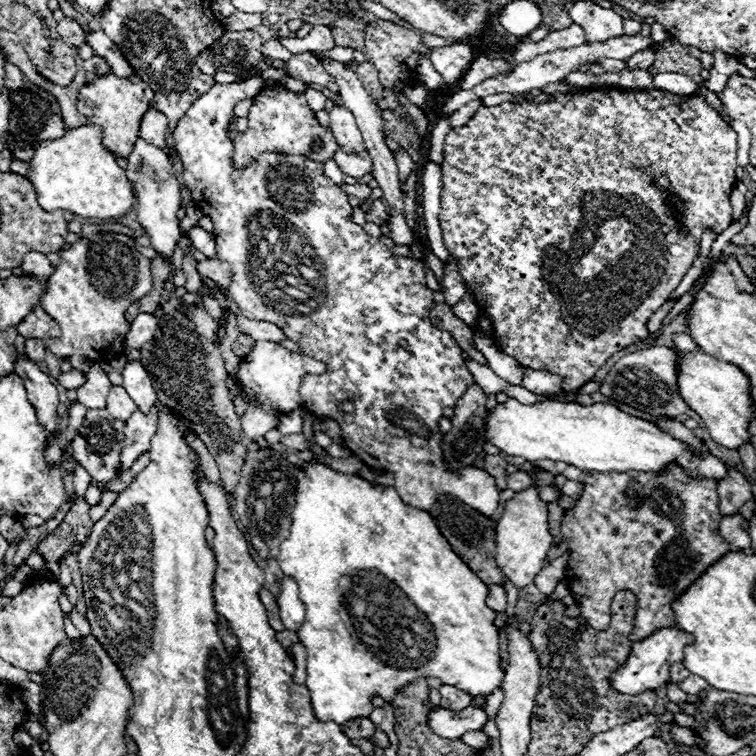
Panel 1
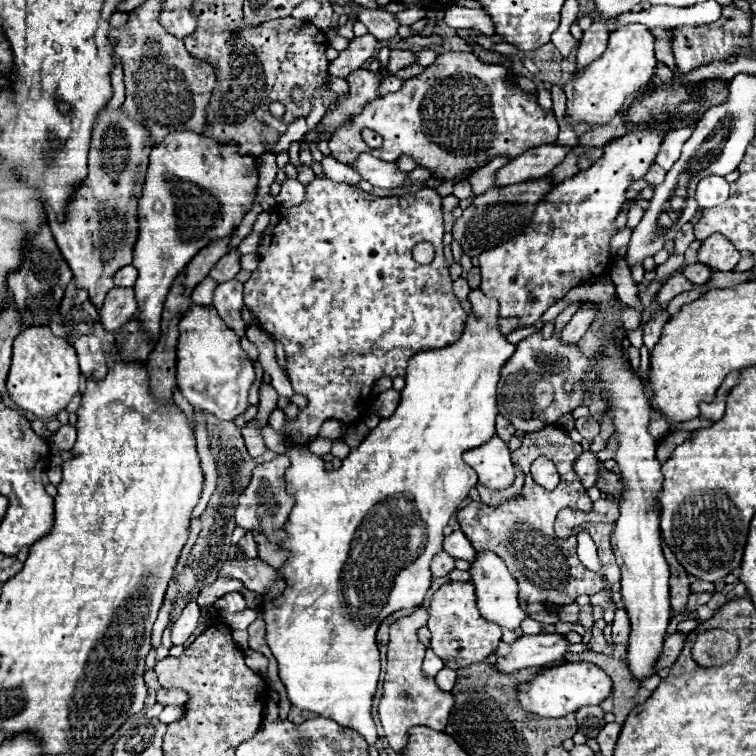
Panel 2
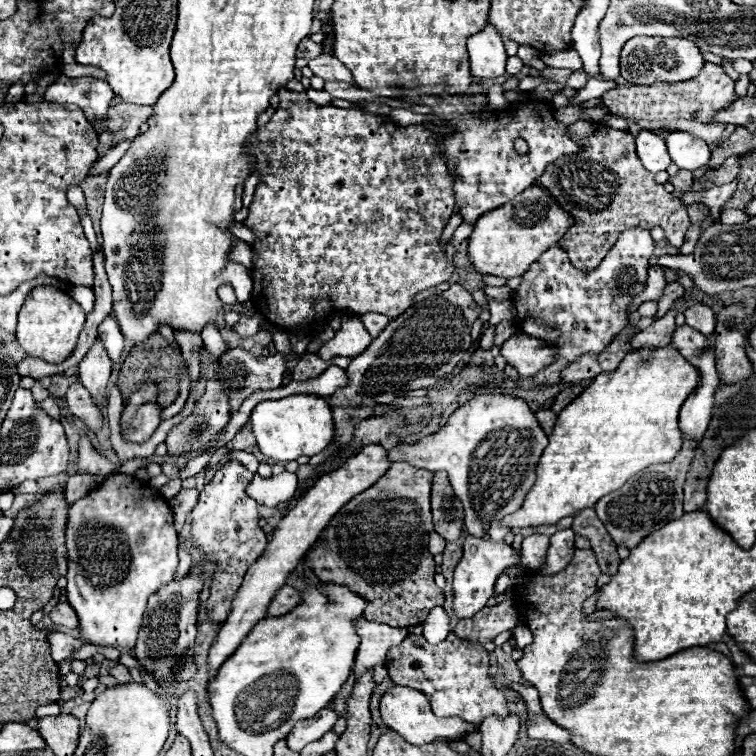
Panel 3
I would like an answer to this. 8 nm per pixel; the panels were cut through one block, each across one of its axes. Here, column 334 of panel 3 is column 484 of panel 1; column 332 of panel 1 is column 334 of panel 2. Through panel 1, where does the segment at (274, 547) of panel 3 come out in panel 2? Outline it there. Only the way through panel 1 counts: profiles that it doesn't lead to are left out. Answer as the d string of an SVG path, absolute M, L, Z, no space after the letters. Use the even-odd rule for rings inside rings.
M316 176L314 182L310 186L306 186L306 200L300 206L290 206L290 208L276 206L274 208L272 220L270 220L268 228L262 232L262 242L258 246L260 264L252 272L250 280L244 284L244 304L256 314L262 328L282 342L284 352L286 352L286 372L288 372L288 378L292 382L292 388L294 388L296 394L302 394L302 396L308 398L308 406L302 408L294 420L286 418L284 436L292 444L308 444L308 442L316 440L318 434L320 434L322 422L326 422L326 420L340 420L344 424L358 422L360 418L364 418L368 414L370 390L372 390L376 380L380 380L384 376L388 376L388 378L406 376L406 366L408 366L410 356L414 356L418 352L424 352L424 350L438 350L438 348L450 346L450 344L456 342L456 338L462 336L462 330L464 330L464 324L466 324L468 316L462 310L458 298L452 294L452 280L450 280L448 264L442 256L442 234L444 234L442 196L434 188L422 188L422 190L416 192L416 196L378 198L378 196L372 196L368 192L358 190L356 186L336 184L326 176ZM420 242L432 242L434 248L436 248L436 256L430 264L418 264L412 258L412 248ZM346 368L352 368L354 374L344 376L342 372Z

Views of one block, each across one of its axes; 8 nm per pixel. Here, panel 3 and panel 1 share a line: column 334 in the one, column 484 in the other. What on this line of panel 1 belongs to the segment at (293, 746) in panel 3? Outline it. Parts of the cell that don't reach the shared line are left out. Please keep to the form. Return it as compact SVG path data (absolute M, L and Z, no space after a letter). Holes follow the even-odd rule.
M436 706L428 714L428 726L432 728L432 732L450 740L458 740L466 732L480 730L484 722L486 722L486 712L478 710L476 706L464 708L460 712Z

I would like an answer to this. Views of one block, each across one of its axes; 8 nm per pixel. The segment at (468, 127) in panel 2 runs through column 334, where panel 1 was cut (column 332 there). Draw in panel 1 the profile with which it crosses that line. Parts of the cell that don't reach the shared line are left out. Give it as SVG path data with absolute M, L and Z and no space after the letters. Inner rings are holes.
M264 84L264 88L254 96L254 102L248 112L248 130L236 134L234 138L234 168L246 168L264 152L278 152L278 154L292 154L292 156L306 156L314 162L326 162L334 158L334 152L340 150L338 142L330 128L324 128L316 114L308 108L304 94L290 92L282 84ZM314 136L320 136L324 146L320 152L312 152L310 144Z

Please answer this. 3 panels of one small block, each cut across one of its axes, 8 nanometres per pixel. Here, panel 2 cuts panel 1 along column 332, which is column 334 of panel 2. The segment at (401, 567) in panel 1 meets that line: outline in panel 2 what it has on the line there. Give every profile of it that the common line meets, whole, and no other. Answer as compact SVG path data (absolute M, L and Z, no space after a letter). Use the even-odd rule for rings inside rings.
M472 290L468 300L472 302L472 314L466 320L466 328L462 338L446 348L440 350L428 350L428 352L420 352L416 356L410 358L408 362L408 374L406 374L406 386L402 390L402 400L396 408L396 412L390 418L382 418L380 424L366 436L366 440L348 454L348 458L342 462L340 470L330 470L326 472L322 466L322 458L314 456L308 452L308 446L290 446L290 460L292 466L286 472L286 482L288 482L288 492L294 496L294 508L290 512L288 524L284 524L286 530L286 540L280 542L282 550L290 552L290 558L286 560L286 564L282 568L276 570L276 576L270 584L270 588L264 592L262 602L260 602L260 610L266 622L266 644L272 650L274 658L278 660L278 672L280 672L280 680L286 686L288 692L288 700L292 702L292 706L300 708L300 710L308 710L314 712L322 718L330 718L334 722L338 722L340 726L350 726L356 732L360 732L366 742L372 746L378 740L376 734L376 726L372 722L372 698L375 696L376 684L378 684L378 674L380 674L380 654L378 654L378 646L376 646L376 630L378 626L394 612L404 610L404 608L416 608L422 604L426 590L430 588L430 562L434 558L434 554L442 552L442 540L444 540L444 526L448 524L448 520L452 518L452 514L458 510L460 502L468 496L470 488L474 488L478 484L478 476L476 472L462 462L462 454L466 450L472 450L476 446L486 444L494 434L494 420L498 416L496 410L496 384L500 380L500 366L514 354L516 346L508 344L506 338L498 332L498 302L484 296L480 290ZM302 606L324 606L326 614L322 616L320 628L318 628L318 614L316 614L316 634L308 634L308 638L304 638L302 632Z

